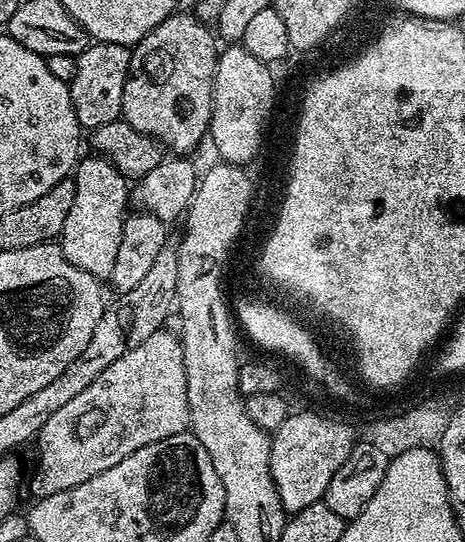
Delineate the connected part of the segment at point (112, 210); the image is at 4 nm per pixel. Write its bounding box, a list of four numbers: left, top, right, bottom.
[59,155,129,279]

